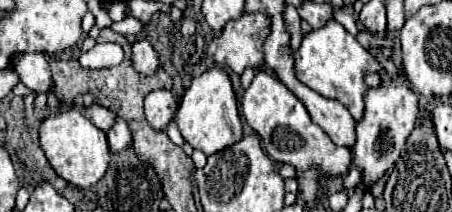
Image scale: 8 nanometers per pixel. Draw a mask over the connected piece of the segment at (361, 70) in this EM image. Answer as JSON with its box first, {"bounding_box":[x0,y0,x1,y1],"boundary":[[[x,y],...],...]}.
{"bounding_box":[294,19,382,121],"boundary":[[[330,19],[322,29],[304,35],[300,49],[294,53],[294,71],[298,81],[318,91],[322,97],[340,101],[358,121],[358,117],[362,117],[362,93],[368,89],[364,77],[368,73],[380,73],[382,65],[354,39],[354,35],[350,35],[338,21]]]}

